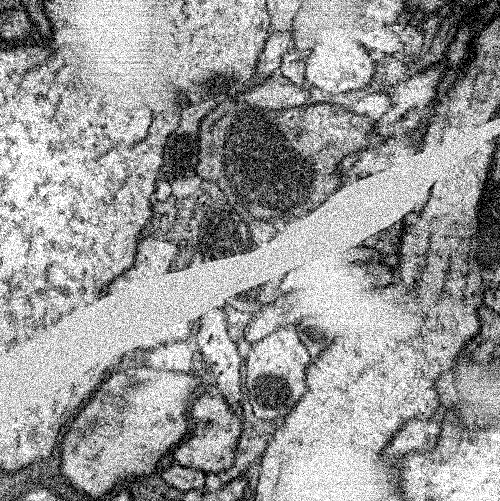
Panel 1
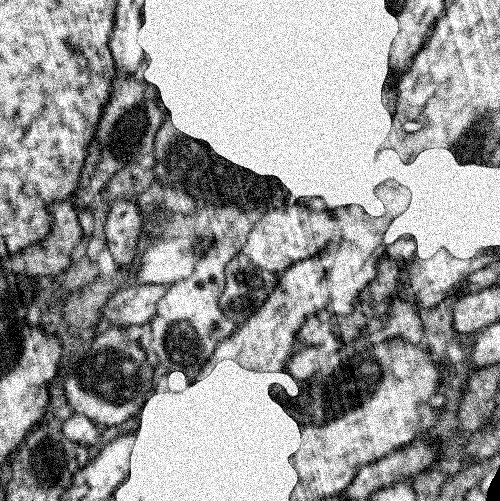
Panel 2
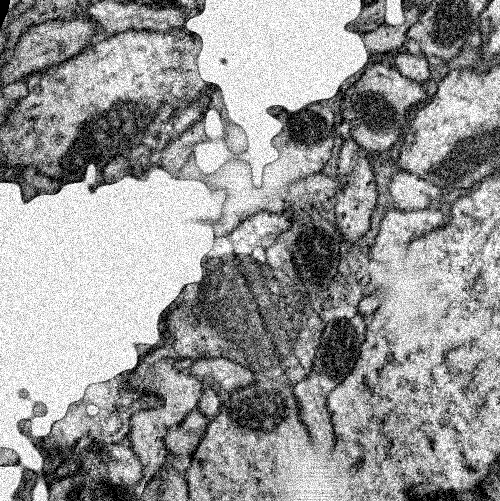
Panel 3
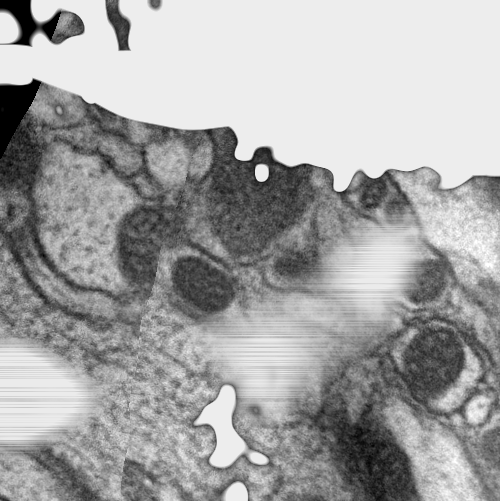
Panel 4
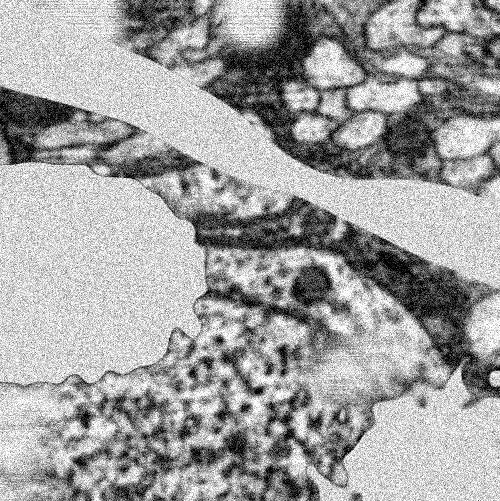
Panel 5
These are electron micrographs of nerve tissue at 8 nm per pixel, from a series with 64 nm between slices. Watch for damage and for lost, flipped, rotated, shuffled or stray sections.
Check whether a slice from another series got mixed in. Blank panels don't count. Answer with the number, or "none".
5

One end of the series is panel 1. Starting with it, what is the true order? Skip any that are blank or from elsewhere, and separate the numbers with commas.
1, 3, 4, 2

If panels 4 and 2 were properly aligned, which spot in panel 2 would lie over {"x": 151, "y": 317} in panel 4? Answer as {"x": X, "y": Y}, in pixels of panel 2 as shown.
{"x": 88, "y": 91}

